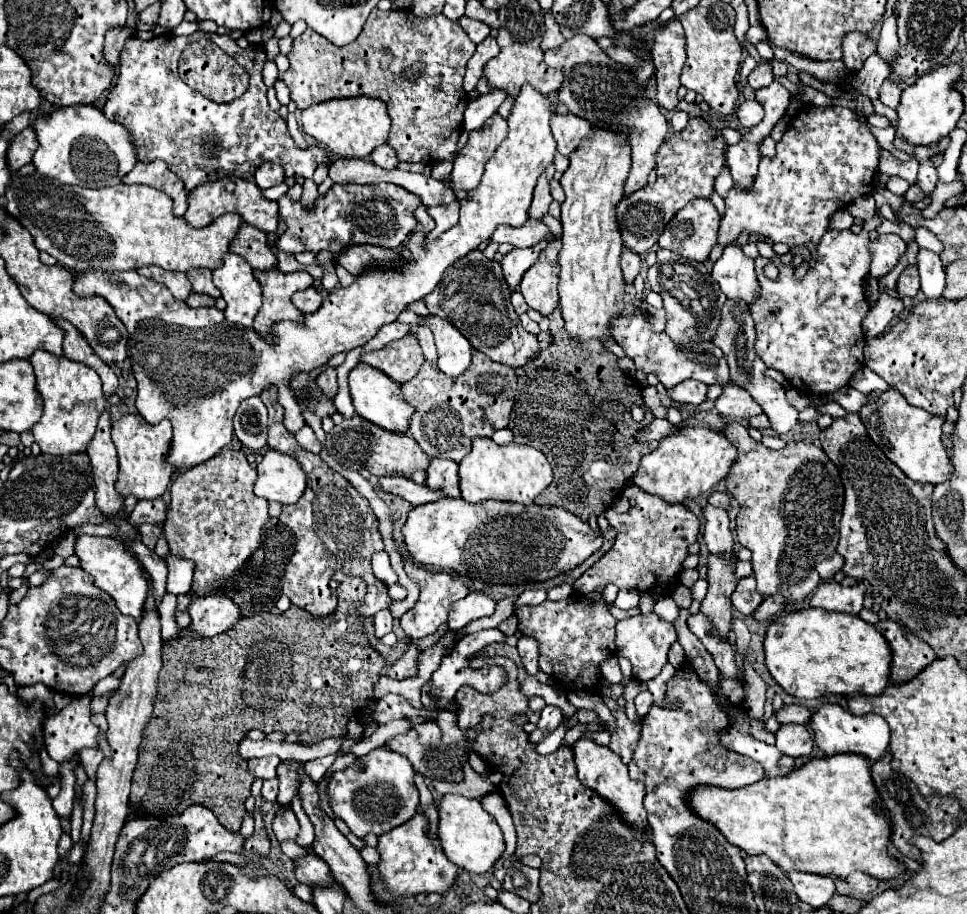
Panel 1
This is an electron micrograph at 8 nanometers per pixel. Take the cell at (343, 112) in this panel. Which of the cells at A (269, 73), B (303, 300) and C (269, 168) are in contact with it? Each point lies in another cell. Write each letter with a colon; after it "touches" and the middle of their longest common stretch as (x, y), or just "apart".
A: apart
B: apart
C: apart

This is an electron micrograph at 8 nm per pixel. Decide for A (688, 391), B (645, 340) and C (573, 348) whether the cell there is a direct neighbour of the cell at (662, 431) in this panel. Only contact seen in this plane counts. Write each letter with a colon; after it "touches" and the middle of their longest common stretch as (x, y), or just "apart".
A: apart
B: apart
C: touches (639, 430)

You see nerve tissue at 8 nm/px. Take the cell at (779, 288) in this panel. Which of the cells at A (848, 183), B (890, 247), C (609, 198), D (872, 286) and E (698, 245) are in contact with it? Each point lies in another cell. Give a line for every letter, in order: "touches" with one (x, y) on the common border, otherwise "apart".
A: touches (822, 236)
B: touches (870, 258)
C: apart
D: touches (865, 292)
E: apart

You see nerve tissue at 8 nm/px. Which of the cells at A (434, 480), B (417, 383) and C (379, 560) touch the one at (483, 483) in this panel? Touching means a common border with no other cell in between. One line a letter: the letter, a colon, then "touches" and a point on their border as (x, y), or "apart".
A: touches (458, 480)
B: touches (470, 445)
C: apart

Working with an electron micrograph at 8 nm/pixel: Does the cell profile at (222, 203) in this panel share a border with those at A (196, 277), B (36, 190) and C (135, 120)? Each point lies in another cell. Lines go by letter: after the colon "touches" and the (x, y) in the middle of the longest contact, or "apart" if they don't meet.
A: apart
B: touches (212, 221)
C: touches (218, 179)

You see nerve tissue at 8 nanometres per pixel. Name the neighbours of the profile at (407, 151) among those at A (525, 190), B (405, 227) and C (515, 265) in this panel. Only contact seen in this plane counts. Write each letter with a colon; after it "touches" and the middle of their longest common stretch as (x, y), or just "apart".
A: apart
B: apart
C: apart

